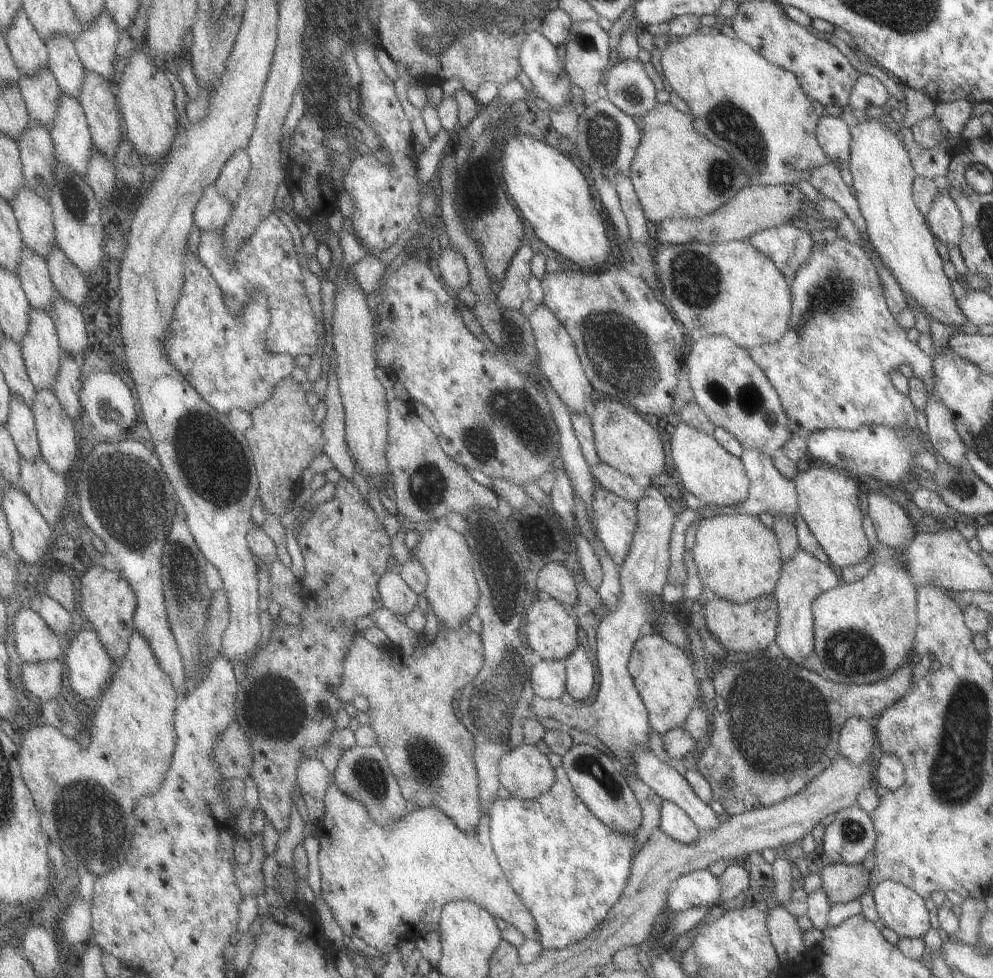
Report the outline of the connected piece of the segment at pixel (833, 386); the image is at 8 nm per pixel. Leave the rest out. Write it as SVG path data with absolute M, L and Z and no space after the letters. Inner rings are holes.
M839 237L833 242L814 242L808 260L796 270L791 294L790 326L784 336L777 342L748 349L748 352L776 390L792 435L806 439L808 434L820 430L858 430L870 425L908 428L919 434L921 431L916 420L916 409L907 395L894 388L890 378L901 364L908 364L914 372L913 378L924 382L928 392L925 436L931 448L952 466L962 466L962 462L966 461L966 446L954 428L952 412L944 404L938 404L938 400L932 396L932 357L920 350L917 342L908 340L907 331L890 312L884 297L882 278L866 250Z

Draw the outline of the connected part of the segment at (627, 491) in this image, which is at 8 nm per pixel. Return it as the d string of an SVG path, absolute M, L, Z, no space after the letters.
M600 462L598 466L589 466L589 469L600 486L623 500L636 503L636 500L644 496L644 488L639 486L632 477L620 473L605 463Z

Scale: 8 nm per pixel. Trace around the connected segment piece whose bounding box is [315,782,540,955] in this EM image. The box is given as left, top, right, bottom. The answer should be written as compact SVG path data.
M336 782L330 784L328 788L328 798L326 798L326 804L328 804L328 814L326 818L323 818L317 825L316 830L320 832L321 853L319 854L319 864L321 865L321 873L323 874L324 882L324 896L332 908L336 921L344 928L348 937L357 936L364 940L366 944L378 949L380 952L389 955L394 950L399 949L402 943L402 938L398 936L398 928L402 930L404 926L412 926L414 930L418 930L422 918L426 914L430 914L434 908L442 908L452 902L452 900L474 900L478 902L480 906L484 906L490 914L495 915L496 918L504 920L509 926L514 926L516 930L520 930L525 939L540 941L540 934L538 930L538 924L535 922L535 918L532 918L531 912L527 906L524 906L522 900L512 890L511 884L507 882L506 875L502 870L502 864L499 863L498 856L495 854L495 850L492 847L491 832L488 825L488 818L484 818L478 826L476 832L464 832L456 822L450 816L446 815L446 812L440 808L440 806L420 806L412 807L410 814L405 818L400 818L400 821L394 820L392 824L380 824L372 818L371 811L368 810L368 806L359 800L346 794L344 790L340 790L340 786Z

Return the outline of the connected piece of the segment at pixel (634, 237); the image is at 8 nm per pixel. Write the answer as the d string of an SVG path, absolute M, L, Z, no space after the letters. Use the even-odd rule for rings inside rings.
M618 174L616 186L621 210L626 218L629 228L629 242L634 244L647 244L648 241L648 220L644 210L638 201L634 186L630 181L629 174Z

